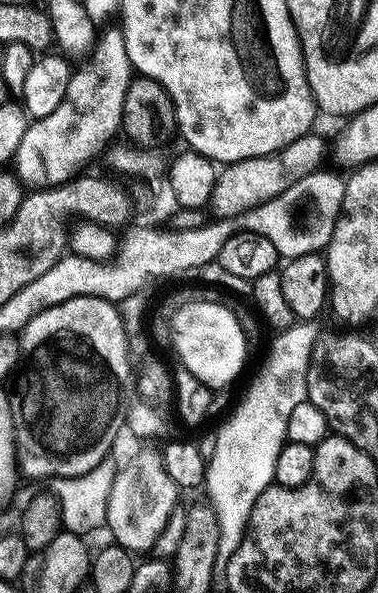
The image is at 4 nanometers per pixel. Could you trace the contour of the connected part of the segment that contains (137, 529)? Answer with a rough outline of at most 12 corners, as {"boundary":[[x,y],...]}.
{"boundary":[[156,452],[118,468],[106,504],[112,540],[156,546],[178,487]]}

